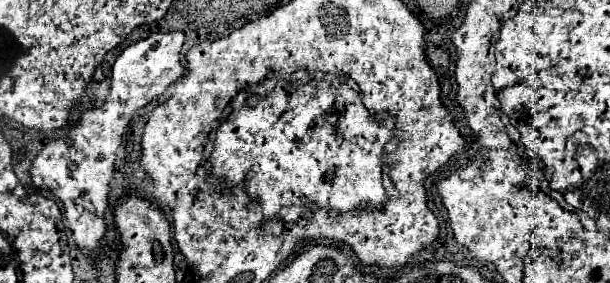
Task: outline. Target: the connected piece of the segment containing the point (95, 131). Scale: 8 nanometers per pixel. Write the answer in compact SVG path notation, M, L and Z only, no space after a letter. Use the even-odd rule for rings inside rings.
M152 33L148 39L128 45L112 67L110 93L104 103L94 109L84 109L78 123L56 141L42 147L30 167L31 182L36 189L48 189L64 205L64 215L80 249L92 253L98 249L104 227L104 211L108 207L110 181L114 177L114 159L122 141L122 133L134 111L164 93L176 79L184 75L180 65L180 49L184 33Z

